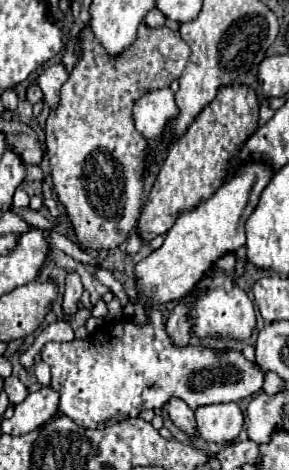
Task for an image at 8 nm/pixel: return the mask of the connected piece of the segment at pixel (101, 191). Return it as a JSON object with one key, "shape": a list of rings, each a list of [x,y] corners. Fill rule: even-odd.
{"shape":[[[146,23],[138,27],[138,39],[130,45],[130,49],[118,57],[106,55],[104,47],[96,41],[90,27],[82,31],[80,43],[82,59],[62,87],[58,109],[52,111],[46,121],[46,151],[52,169],[54,193],[66,207],[68,219],[74,225],[80,245],[88,249],[116,249],[122,241],[128,239],[128,233],[136,225],[142,209],[142,165],[148,141],[134,127],[134,101],[150,89],[170,87],[170,83],[184,71],[184,65],[190,57],[190,47],[176,31],[170,31],[168,27],[152,29]]]}

